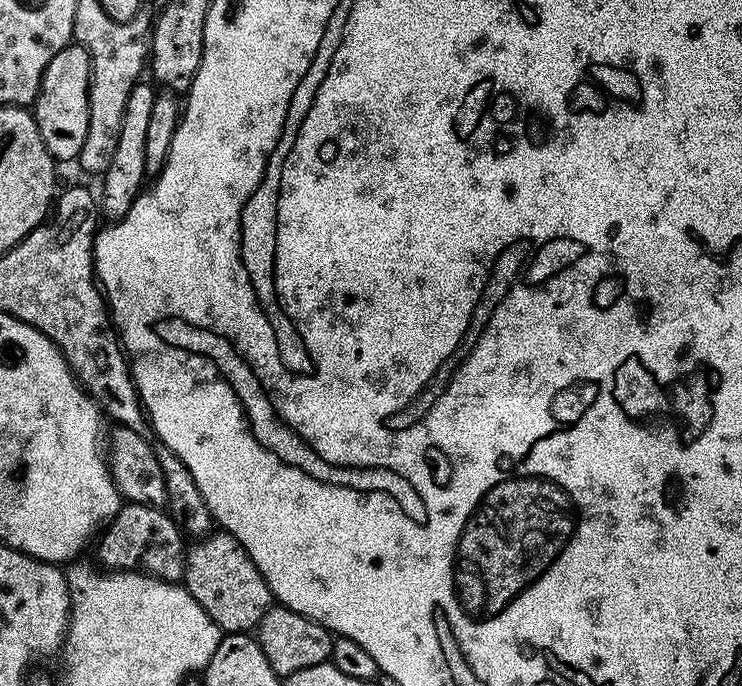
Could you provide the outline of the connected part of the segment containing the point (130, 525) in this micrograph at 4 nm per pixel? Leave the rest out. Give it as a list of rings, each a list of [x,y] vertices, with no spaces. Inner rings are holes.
[[[125,503],[107,525],[108,533],[100,540],[99,563],[108,570],[140,570],[161,580],[183,581],[186,555],[185,533],[172,521],[163,507]]]

